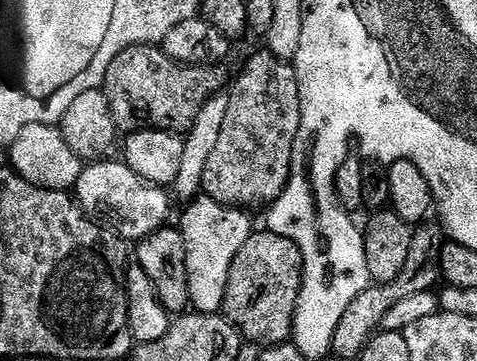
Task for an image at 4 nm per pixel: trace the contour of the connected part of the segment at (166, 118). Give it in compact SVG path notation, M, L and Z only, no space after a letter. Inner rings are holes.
M157 45L124 48L108 64L104 83L114 122L127 135L137 130L166 130L169 134L185 135L196 124L204 106L227 89L232 74L224 67L174 62Z

